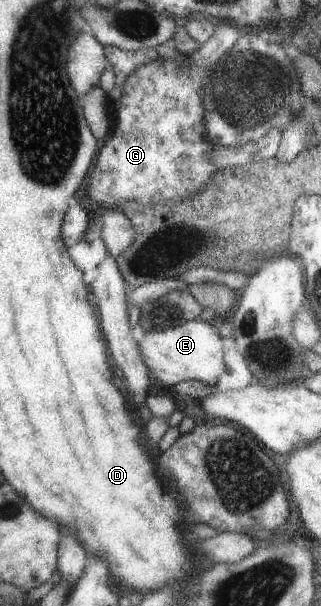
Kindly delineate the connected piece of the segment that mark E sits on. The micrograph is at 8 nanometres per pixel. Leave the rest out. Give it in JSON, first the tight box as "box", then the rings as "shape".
{"box":[136,319,225,388],"shape":[[[192,319],[173,327],[151,327],[136,333],[138,354],[149,377],[165,388],[173,388],[175,384],[187,380],[200,380],[211,387],[215,386],[218,378],[224,376],[225,370],[221,338],[216,332],[216,324]]]}

